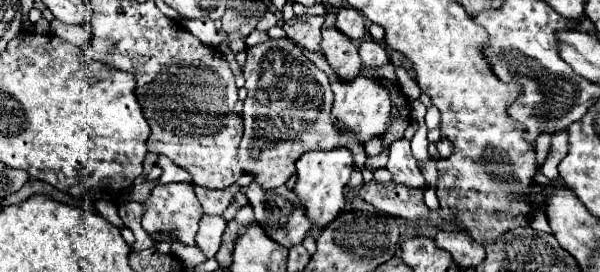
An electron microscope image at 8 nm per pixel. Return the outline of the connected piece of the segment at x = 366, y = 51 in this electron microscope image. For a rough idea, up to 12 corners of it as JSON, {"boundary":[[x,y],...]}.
{"boundary":[[376,40],[360,44],[364,68],[390,64],[386,46]]}

